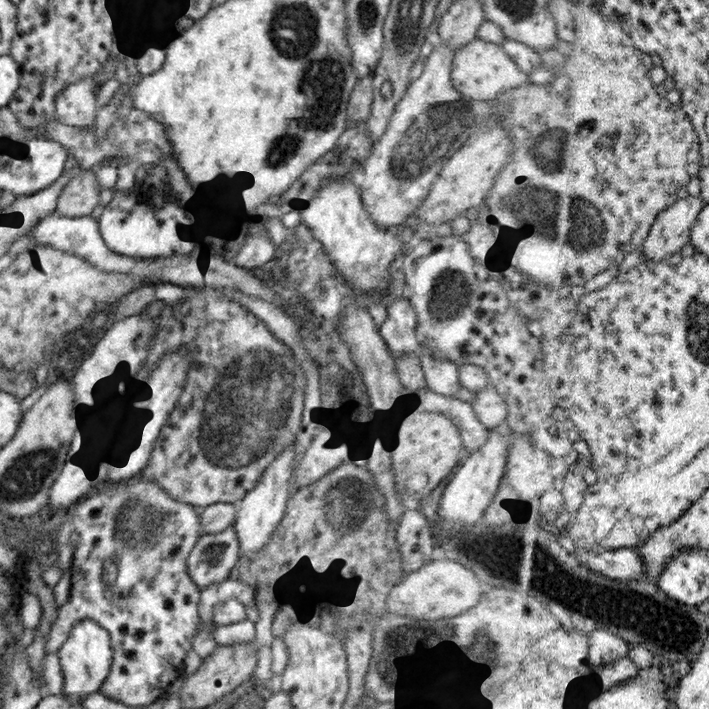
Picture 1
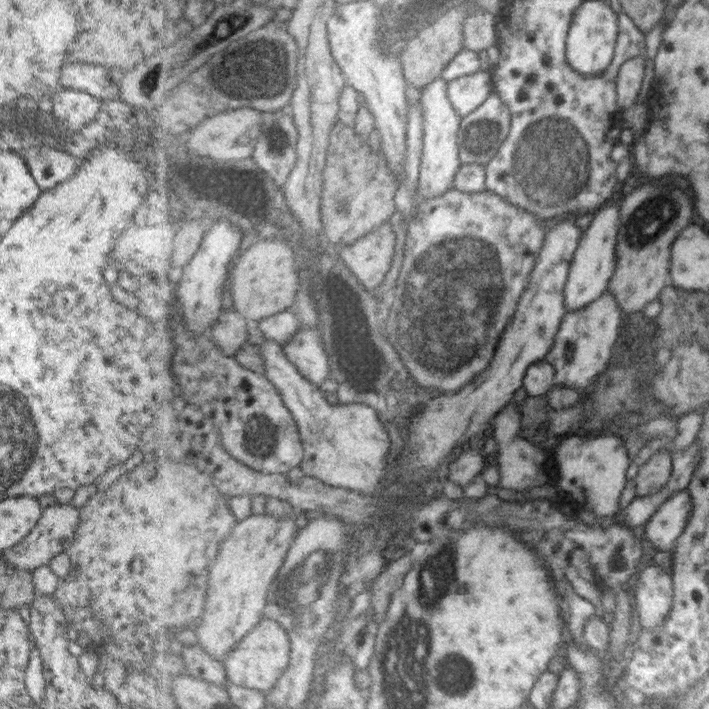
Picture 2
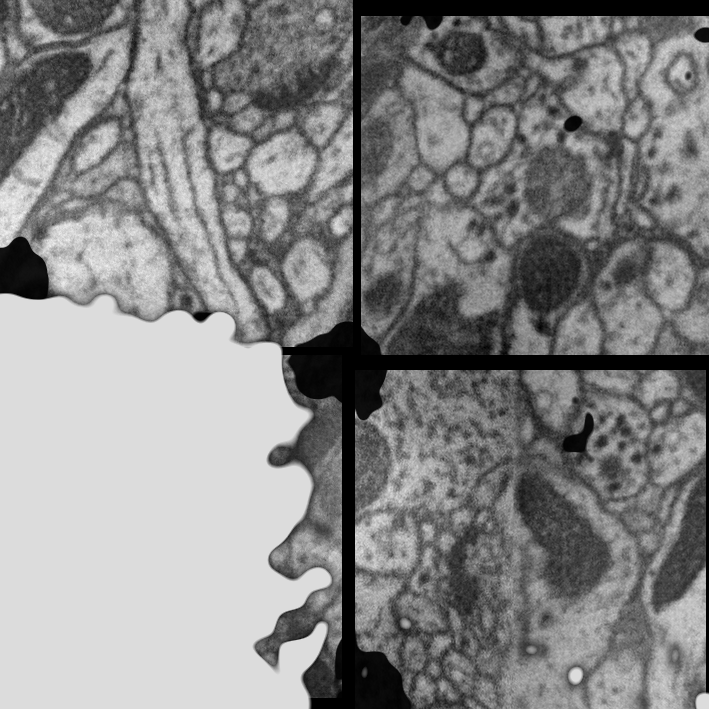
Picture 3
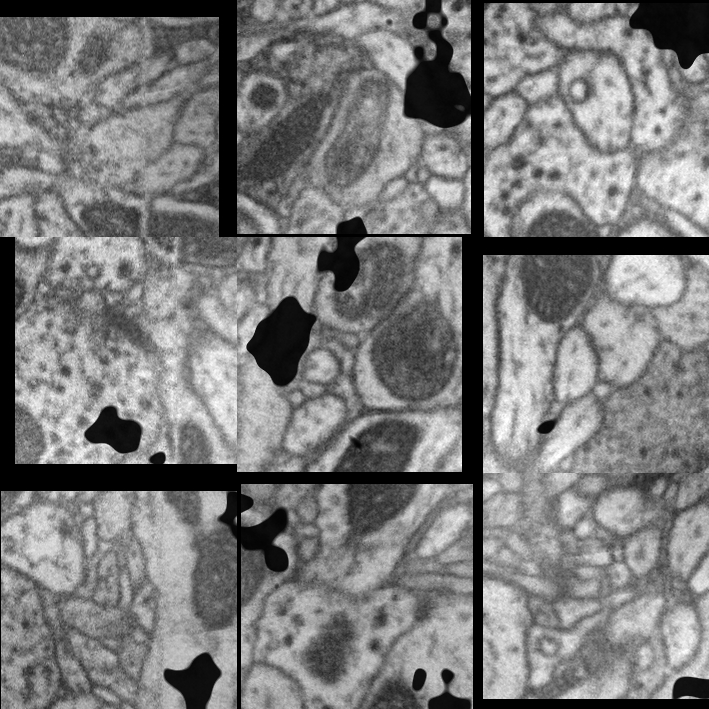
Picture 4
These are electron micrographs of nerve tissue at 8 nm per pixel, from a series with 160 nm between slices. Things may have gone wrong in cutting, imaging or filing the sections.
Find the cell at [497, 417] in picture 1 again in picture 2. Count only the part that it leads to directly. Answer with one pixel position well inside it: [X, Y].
[231, 333]

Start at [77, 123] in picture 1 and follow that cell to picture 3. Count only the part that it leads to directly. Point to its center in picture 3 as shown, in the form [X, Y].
[309, 270]

